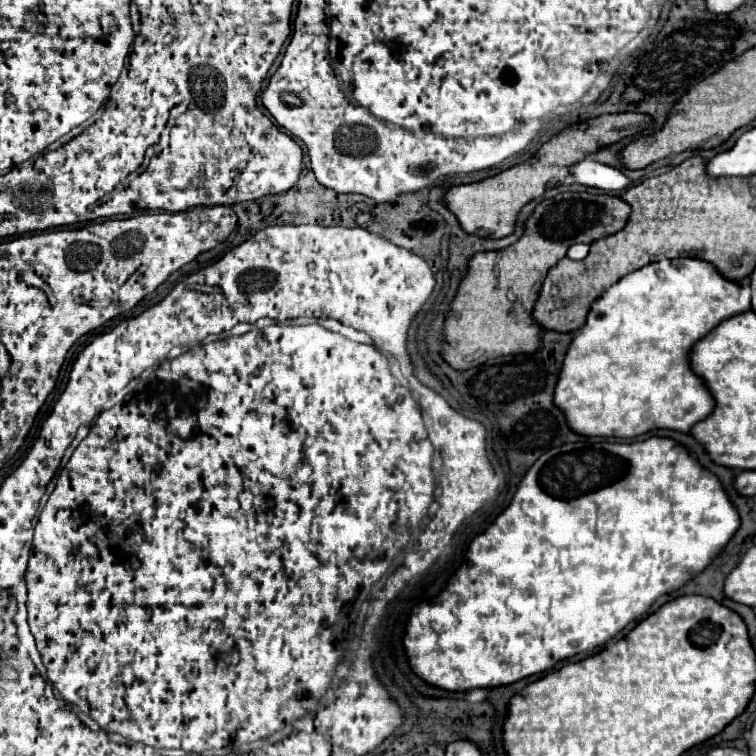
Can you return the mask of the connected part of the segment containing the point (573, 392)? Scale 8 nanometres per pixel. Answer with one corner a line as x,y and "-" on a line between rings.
681,257
649,263
625,275
593,303
585,327
577,331
575,341
567,349
565,365
555,387
555,403
565,413
569,427
581,435
631,439
651,429
689,433
697,421
709,417
715,409
711,391
705,389
705,381
693,373
689,365
691,349
721,321
749,309
749,285
739,285
723,277
721,271
705,259

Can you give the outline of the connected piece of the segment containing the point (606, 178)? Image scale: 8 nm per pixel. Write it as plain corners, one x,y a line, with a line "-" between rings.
585,159
577,165
573,165
571,175
581,185
597,187
597,189
605,189
605,191
623,191
633,183
621,169
599,163
595,159

